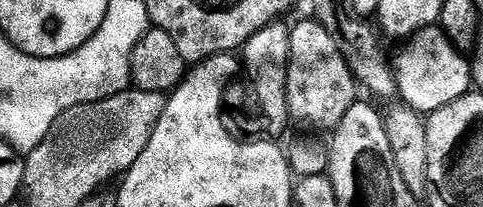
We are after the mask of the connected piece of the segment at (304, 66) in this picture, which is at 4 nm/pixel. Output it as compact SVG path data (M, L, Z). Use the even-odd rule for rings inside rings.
M308 17L304 23L290 28L291 52L287 58L287 106L285 108L292 124L300 123L311 131L334 132L338 123L351 106L357 102L357 84L337 41L314 18Z

